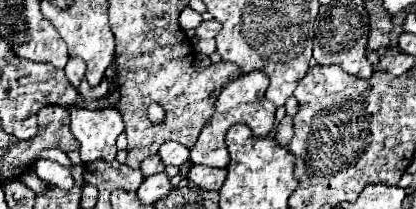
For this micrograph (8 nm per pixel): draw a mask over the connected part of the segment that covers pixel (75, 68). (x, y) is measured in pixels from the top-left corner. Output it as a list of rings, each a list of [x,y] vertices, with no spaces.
[[[70,58],[68,64],[66,64],[66,68],[64,68],[64,72],[66,72],[66,76],[68,76],[68,80],[70,80],[72,86],[78,88],[80,80],[85,76],[86,64],[80,58]]]

